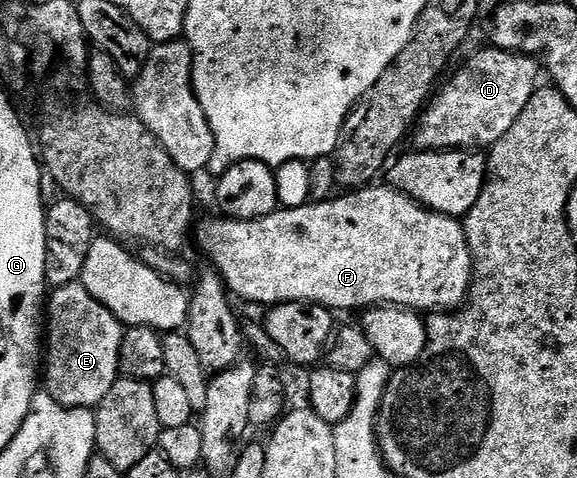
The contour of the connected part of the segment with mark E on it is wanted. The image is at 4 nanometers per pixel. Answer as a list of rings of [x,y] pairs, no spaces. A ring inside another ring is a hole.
[[[81,283],[66,285],[60,289],[54,290],[50,294],[49,300],[45,305],[45,391],[49,395],[53,395],[53,399],[57,399],[57,403],[61,403],[70,409],[89,409],[94,410],[105,399],[105,395],[109,395],[109,391],[113,391],[113,383],[119,380],[121,374],[119,372],[119,360],[121,359],[121,345],[123,343],[123,334],[125,326],[123,322],[118,321],[108,309],[100,303],[93,295],[89,295],[89,291]]]

